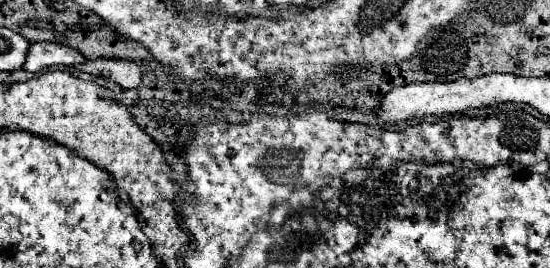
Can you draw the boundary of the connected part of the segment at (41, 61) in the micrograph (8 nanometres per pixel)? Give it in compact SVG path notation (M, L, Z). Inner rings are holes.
M33 43L29 47L29 53L27 53L27 61L23 65L23 69L27 71L33 71L33 73L39 73L47 67L53 67L53 65L77 65L77 63L85 63L87 59L67 47L67 45L59 45L59 43Z

